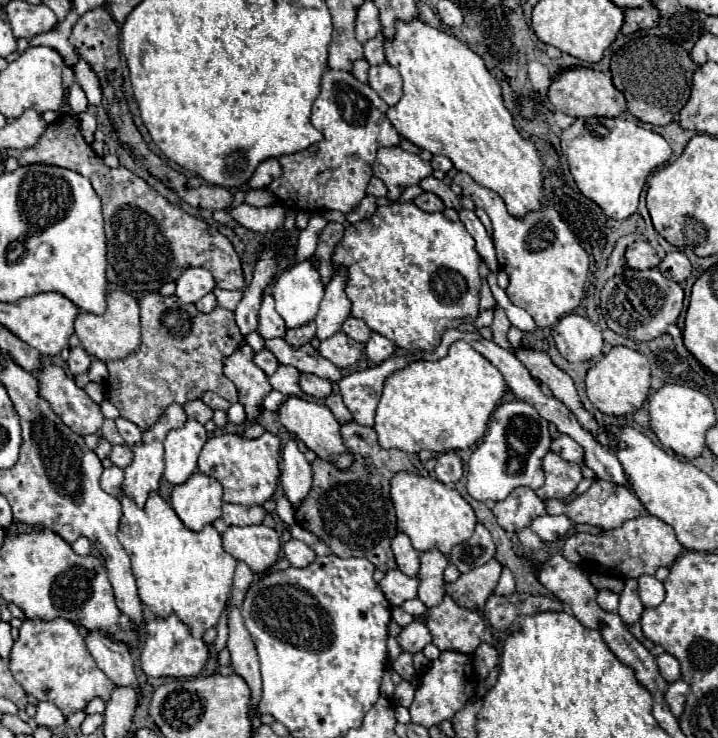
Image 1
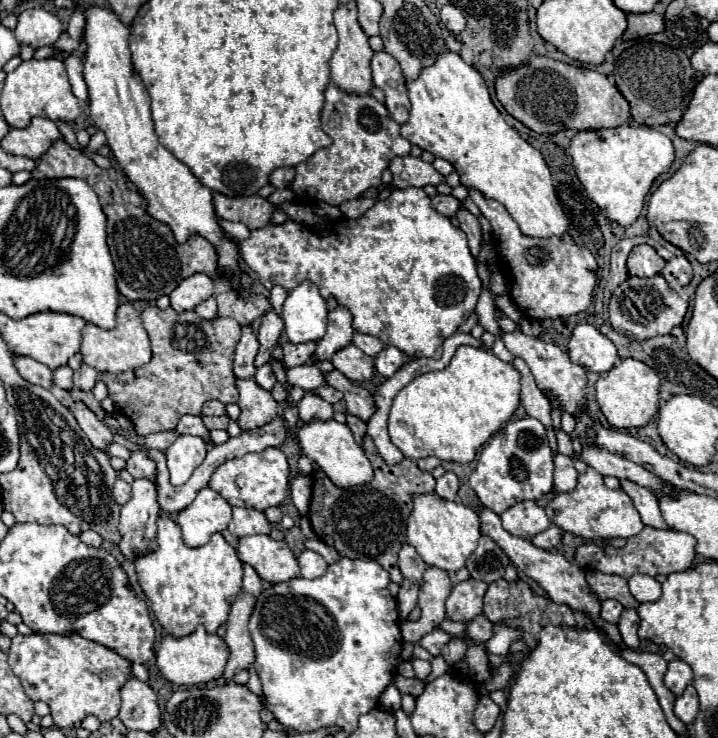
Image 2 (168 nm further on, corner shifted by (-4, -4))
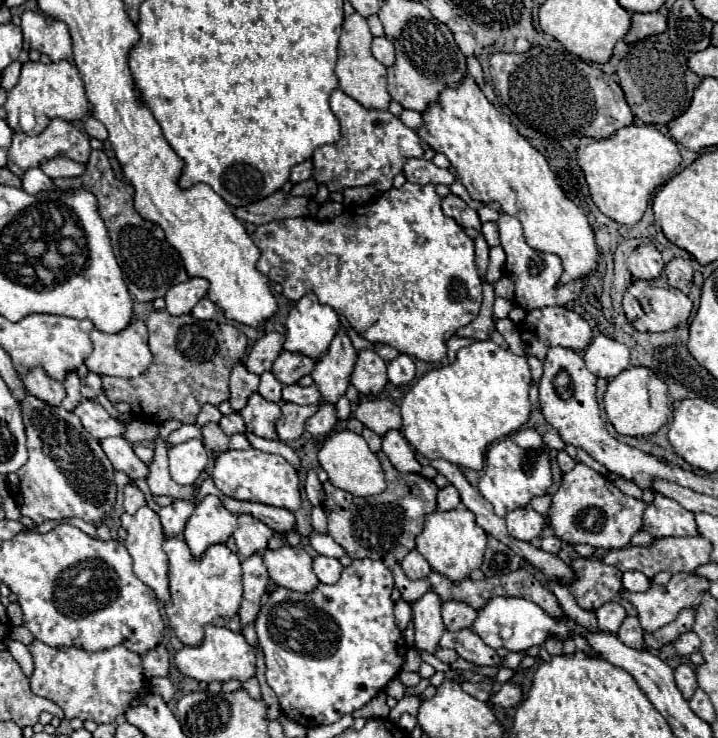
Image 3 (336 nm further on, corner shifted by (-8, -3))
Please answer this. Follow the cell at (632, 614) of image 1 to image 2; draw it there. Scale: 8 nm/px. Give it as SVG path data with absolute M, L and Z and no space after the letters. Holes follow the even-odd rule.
M624 608L622 610L622 616L618 620L618 628L620 628L620 634L622 634L622 640L624 640L624 646L630 648L630 650L636 650L640 640L638 640L638 612L636 608Z

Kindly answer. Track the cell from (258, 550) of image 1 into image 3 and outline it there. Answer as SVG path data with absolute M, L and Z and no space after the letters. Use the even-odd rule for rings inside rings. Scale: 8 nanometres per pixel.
M284 545L276 551L266 551L262 555L270 579L278 587L286 587L298 593L310 593L320 585L316 573L312 571L312 557L300 549Z

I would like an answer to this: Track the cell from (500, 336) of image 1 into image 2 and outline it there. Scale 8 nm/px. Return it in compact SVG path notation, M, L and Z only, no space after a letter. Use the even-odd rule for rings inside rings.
M514 358L510 362L518 372L520 372L520 384L522 384L522 406L526 410L528 416L532 418L538 418L546 428L548 428L548 440L552 444L552 450L554 454L558 452L556 450L556 436L554 436L554 430L552 430L552 422L550 422L550 400L544 396L544 392L536 386L534 382L534 376L530 374L526 362L522 358Z

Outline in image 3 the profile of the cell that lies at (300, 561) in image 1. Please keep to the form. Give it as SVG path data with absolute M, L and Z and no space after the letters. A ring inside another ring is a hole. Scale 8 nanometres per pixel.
M318 555L318 557L314 559L314 571L316 571L318 579L320 579L322 583L326 583L326 585L334 585L334 583L340 579L342 569L344 569L344 567L340 565L338 559L324 557L324 555Z

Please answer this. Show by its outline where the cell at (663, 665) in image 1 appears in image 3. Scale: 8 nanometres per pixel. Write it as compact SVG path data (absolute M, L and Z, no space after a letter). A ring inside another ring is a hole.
M678 665L676 671L674 671L674 677L676 677L676 687L680 689L682 697L684 699L690 699L696 691L696 671L692 665Z

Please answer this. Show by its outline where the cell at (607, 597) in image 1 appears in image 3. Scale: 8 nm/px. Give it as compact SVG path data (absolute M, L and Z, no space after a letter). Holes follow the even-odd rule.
M604 603L598 611L596 611L596 619L598 619L598 627L602 631L612 631L616 633L622 625L626 617L626 611L620 603Z

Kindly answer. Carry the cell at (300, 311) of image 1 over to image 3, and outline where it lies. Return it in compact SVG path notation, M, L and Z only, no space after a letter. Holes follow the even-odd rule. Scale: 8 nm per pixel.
M308 293L292 307L286 329L284 349L318 361L340 331L340 319L330 305L320 305L316 295Z

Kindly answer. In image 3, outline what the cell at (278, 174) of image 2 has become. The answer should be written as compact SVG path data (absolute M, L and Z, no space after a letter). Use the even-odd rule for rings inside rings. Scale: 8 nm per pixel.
M306 159L304 163L300 163L300 165L296 165L296 167L292 169L292 173L290 173L290 181L292 181L292 183L306 181L306 179L312 177L312 171L314 171L314 163L312 163L312 159Z

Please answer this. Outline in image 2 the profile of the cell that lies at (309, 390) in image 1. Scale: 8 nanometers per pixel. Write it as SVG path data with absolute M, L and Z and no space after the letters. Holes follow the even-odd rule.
M306 392L304 398L298 404L300 420L330 420L332 418L332 404L328 404L324 398L320 398L314 392Z

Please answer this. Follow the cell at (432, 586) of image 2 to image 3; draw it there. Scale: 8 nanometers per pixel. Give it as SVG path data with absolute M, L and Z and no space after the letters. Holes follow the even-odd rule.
M428 591L422 599L412 603L412 623L416 629L416 649L426 653L436 653L438 641L444 633L444 623L440 615L442 601L434 591Z

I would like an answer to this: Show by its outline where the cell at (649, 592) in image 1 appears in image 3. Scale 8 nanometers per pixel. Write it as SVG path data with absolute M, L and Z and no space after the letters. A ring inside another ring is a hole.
M626 571L622 575L622 587L626 591L646 591L648 585L650 585L648 577L644 573L640 573L640 571Z

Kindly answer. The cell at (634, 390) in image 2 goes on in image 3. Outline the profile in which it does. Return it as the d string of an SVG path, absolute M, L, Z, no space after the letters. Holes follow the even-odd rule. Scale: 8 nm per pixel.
M628 367L618 377L608 381L608 389L604 393L604 409L610 423L620 435L646 437L656 433L664 423L668 423L668 389L664 381L646 367Z

